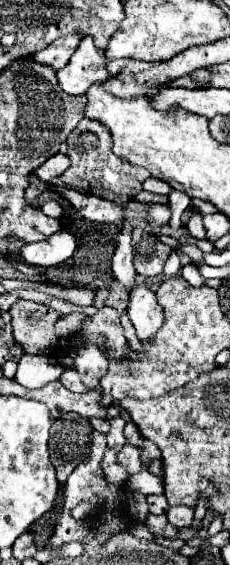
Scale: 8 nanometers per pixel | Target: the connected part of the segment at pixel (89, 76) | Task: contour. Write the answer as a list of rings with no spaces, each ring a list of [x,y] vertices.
[[[84,37],[80,41],[76,53],[68,65],[56,73],[56,77],[62,89],[70,95],[84,95],[92,83],[108,77],[102,53],[94,47],[92,37]]]

